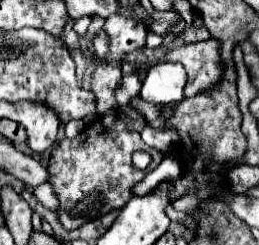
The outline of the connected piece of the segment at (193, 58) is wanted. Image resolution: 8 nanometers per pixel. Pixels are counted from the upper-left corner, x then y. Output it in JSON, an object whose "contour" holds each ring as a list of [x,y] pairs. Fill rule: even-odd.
{"contour":[[[215,39],[199,41],[199,43],[185,43],[175,49],[169,49],[161,59],[157,61],[145,61],[139,63],[137,75],[143,81],[147,77],[147,71],[157,63],[181,63],[187,71],[187,83],[183,89],[183,99],[197,95],[199,91],[205,91],[219,83],[223,75],[223,63],[219,59],[219,43]]]}

